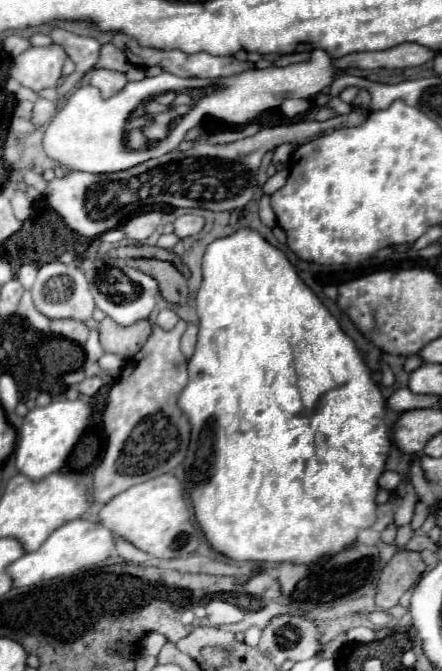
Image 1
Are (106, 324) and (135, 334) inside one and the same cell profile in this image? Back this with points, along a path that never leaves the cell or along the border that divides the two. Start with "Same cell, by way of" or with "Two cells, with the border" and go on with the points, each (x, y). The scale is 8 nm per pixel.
Same cell, by way of (134, 334)

